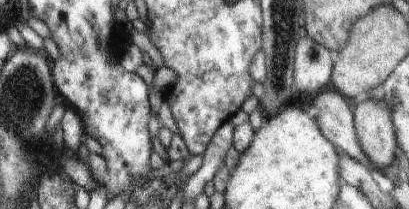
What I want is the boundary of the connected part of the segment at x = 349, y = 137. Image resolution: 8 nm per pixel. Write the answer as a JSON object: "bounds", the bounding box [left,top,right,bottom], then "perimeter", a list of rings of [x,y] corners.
{"bounds":[311,87,369,165],"perimeter":[[[329,87],[313,95],[311,113],[317,121],[319,133],[327,141],[331,141],[333,147],[337,147],[337,151],[343,151],[369,165],[369,159],[365,159],[359,147],[359,139],[355,135],[355,113],[351,113],[341,93]]]}

